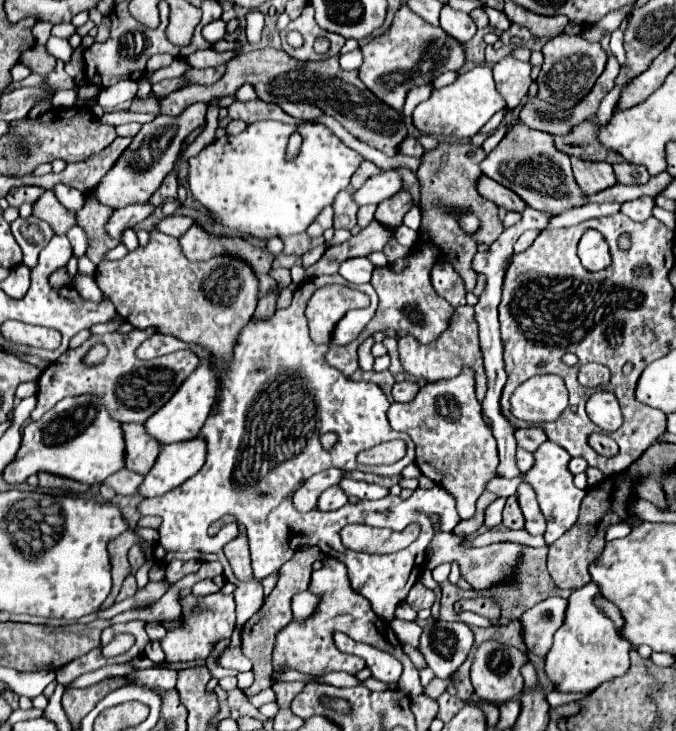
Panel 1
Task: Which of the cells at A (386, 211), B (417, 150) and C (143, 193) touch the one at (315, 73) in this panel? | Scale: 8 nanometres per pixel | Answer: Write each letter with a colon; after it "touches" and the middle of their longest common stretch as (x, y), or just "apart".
A: apart
B: touches (401, 144)
C: touches (184, 110)

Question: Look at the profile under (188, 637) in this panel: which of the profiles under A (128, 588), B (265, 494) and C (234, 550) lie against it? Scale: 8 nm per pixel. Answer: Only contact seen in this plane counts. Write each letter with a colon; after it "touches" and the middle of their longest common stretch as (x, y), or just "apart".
A: apart
B: touches (235, 611)
C: apart

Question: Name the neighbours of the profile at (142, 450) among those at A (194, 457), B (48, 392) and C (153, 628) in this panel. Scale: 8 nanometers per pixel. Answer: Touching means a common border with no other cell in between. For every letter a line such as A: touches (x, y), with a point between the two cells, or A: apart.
A: touches (155, 461)
B: touches (134, 421)
C: apart

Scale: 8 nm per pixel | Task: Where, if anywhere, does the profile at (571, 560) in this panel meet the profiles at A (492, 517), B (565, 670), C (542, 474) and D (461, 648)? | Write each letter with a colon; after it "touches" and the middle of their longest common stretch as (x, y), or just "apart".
A: apart
B: touches (582, 586)
C: touches (575, 521)
D: apart

